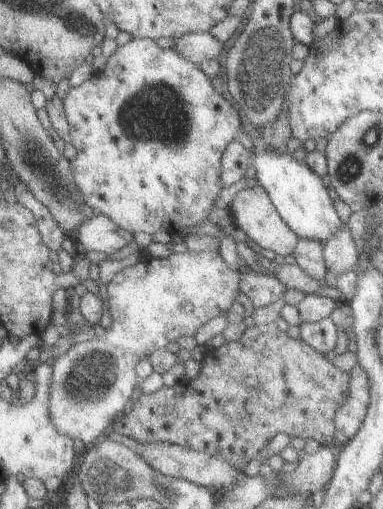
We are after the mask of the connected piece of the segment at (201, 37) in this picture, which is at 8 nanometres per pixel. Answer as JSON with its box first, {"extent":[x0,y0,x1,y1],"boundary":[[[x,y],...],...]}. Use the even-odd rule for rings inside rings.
{"extent":[172,31,225,65],"boundary":[[[208,31],[183,34],[173,42],[172,47],[179,56],[197,65],[216,58],[222,49],[225,49],[225,44],[215,40]]]}

